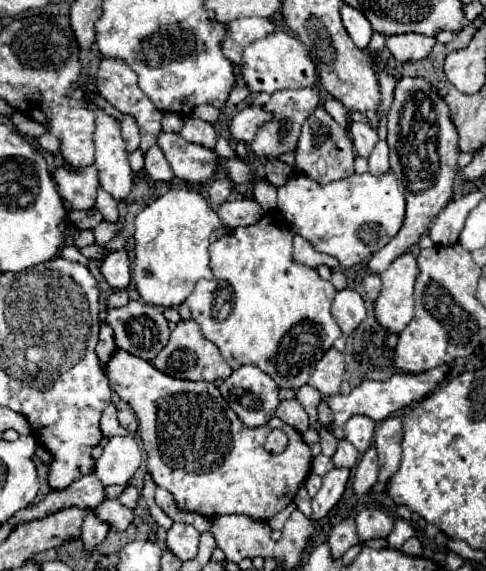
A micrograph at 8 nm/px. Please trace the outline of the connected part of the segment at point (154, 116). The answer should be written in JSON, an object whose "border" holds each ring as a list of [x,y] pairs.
{"border":[[[103,58],[101,64],[99,64],[99,72],[97,72],[97,92],[107,102],[111,102],[117,110],[121,110],[125,114],[131,114],[137,120],[139,132],[141,132],[141,144],[139,144],[141,152],[145,152],[147,148],[151,148],[153,144],[157,144],[157,134],[161,130],[163,112],[159,112],[153,106],[153,102],[141,92],[141,88],[137,86],[137,76],[135,76],[135,72],[127,64],[123,64],[117,58]]]}

